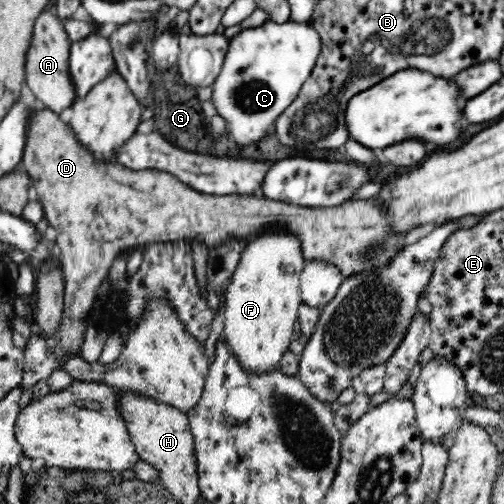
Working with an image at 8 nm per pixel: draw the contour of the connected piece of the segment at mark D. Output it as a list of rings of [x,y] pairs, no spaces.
[[[45,109],[36,112],[29,125],[24,157],[20,168],[30,176],[34,188],[37,190],[39,203],[43,206],[45,217],[51,230],[56,232],[55,242],[60,252],[60,268],[64,276],[64,316],[60,322],[58,340],[54,349],[65,357],[78,355],[84,340],[84,328],[92,312],[96,291],[114,260],[119,255],[128,256],[132,249],[145,246],[148,243],[176,241],[182,239],[200,240],[209,248],[216,248],[228,238],[239,238],[242,243],[252,240],[258,232],[264,230],[268,223],[284,223],[292,230],[302,244],[303,257],[306,260],[322,260],[337,266],[344,277],[368,274],[368,272],[382,272],[392,260],[406,248],[405,239],[408,232],[393,232],[390,217],[386,213],[384,199],[354,199],[335,207],[308,208],[295,204],[288,204],[255,196],[216,196],[204,194],[192,189],[187,184],[166,172],[156,168],[132,171],[118,162],[108,165],[98,165],[96,159],[86,152],[68,125],[61,122],[58,115]]]

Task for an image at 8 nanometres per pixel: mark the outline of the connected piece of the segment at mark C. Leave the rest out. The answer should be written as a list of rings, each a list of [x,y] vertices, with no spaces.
[[[266,20],[262,24],[241,28],[230,40],[223,67],[216,80],[211,84],[212,106],[216,115],[224,119],[228,138],[236,144],[250,146],[263,144],[265,139],[275,131],[278,118],[293,104],[299,96],[301,86],[311,75],[316,57],[320,52],[319,34],[310,24],[296,24],[286,21],[278,24]]]

